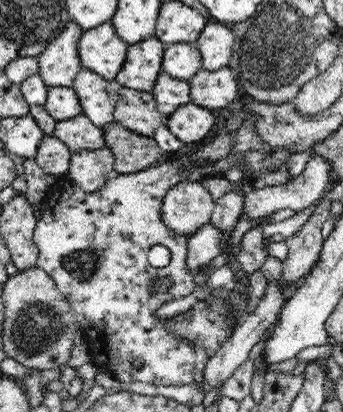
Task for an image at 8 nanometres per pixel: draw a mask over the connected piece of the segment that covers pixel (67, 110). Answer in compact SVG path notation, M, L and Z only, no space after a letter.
M49 87L44 107L56 122L70 120L83 114L80 99L72 88Z

